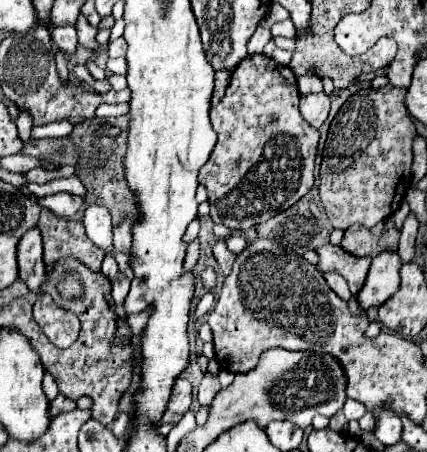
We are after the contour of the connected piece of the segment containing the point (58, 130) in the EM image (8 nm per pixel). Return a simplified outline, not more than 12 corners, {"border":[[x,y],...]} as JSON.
{"border":[[50,123],[32,127],[34,139],[66,137],[74,127],[70,123]]}

